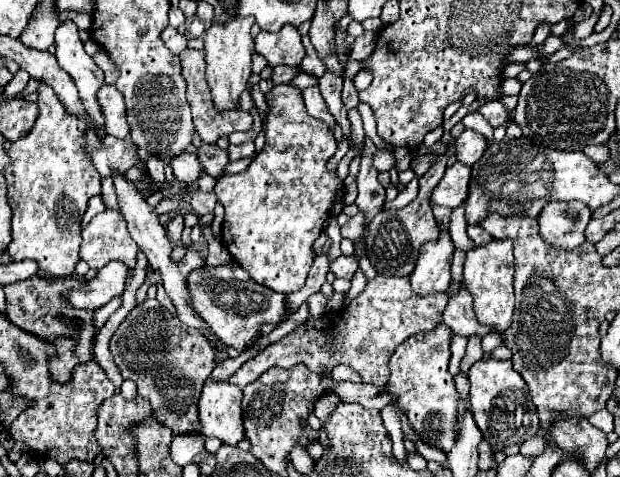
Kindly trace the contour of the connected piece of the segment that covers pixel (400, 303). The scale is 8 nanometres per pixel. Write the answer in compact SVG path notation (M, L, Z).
M377 275L373 281L367 283L361 295L349 303L347 311L337 311L337 315L323 313L319 319L309 317L307 323L299 327L295 333L265 347L249 363L243 363L237 369L237 373L229 377L229 383L237 385L239 389L245 389L245 385L261 377L267 371L267 367L289 369L291 365L305 363L311 371L319 371L319 365L333 369L335 365L343 363L353 367L365 383L385 385L389 377L387 361L391 359L395 347L403 343L407 337L421 331L431 331L437 323L441 323L439 313L445 309L445 305L447 293L415 297L415 293L411 293L409 277L405 279Z

